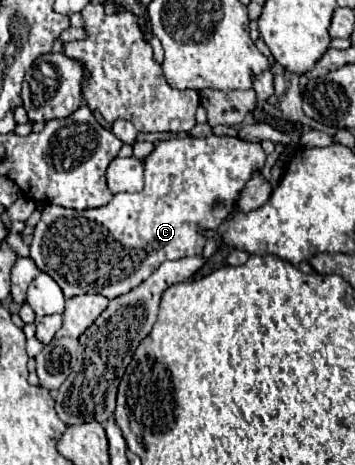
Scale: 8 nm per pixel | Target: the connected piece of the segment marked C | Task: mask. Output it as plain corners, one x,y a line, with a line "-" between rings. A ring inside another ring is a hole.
184,137
184,139
168,139
168,141
160,141
154,151
144,159
144,189
140,193
126,193
126,195
114,195
114,199
98,209
84,209
84,211
76,211
76,209
66,209
60,205
46,205
46,209
42,211
42,219
38,221
36,229
34,229
34,239
30,245
30,257
36,261
38,269
48,273
64,291
64,297
74,297
74,295
82,295
82,293
90,293
90,289
98,295
104,295
108,299
114,299
118,295
124,295
128,291
132,291
134,287
138,287
142,281
146,281
154,269
158,269
164,261
172,261
172,259
182,259
182,257
192,257
192,255
200,255
202,247
206,243
206,237
200,233
202,229
216,229
220,223
226,221
226,217
232,207
234,201
238,199
238,193
242,191
244,183
250,179
254,169
262,169
266,161
266,153
262,149
260,143
250,143
238,137
206,137
206,139
192,139
192,137
-
214,201
220,201
222,207
214,209

